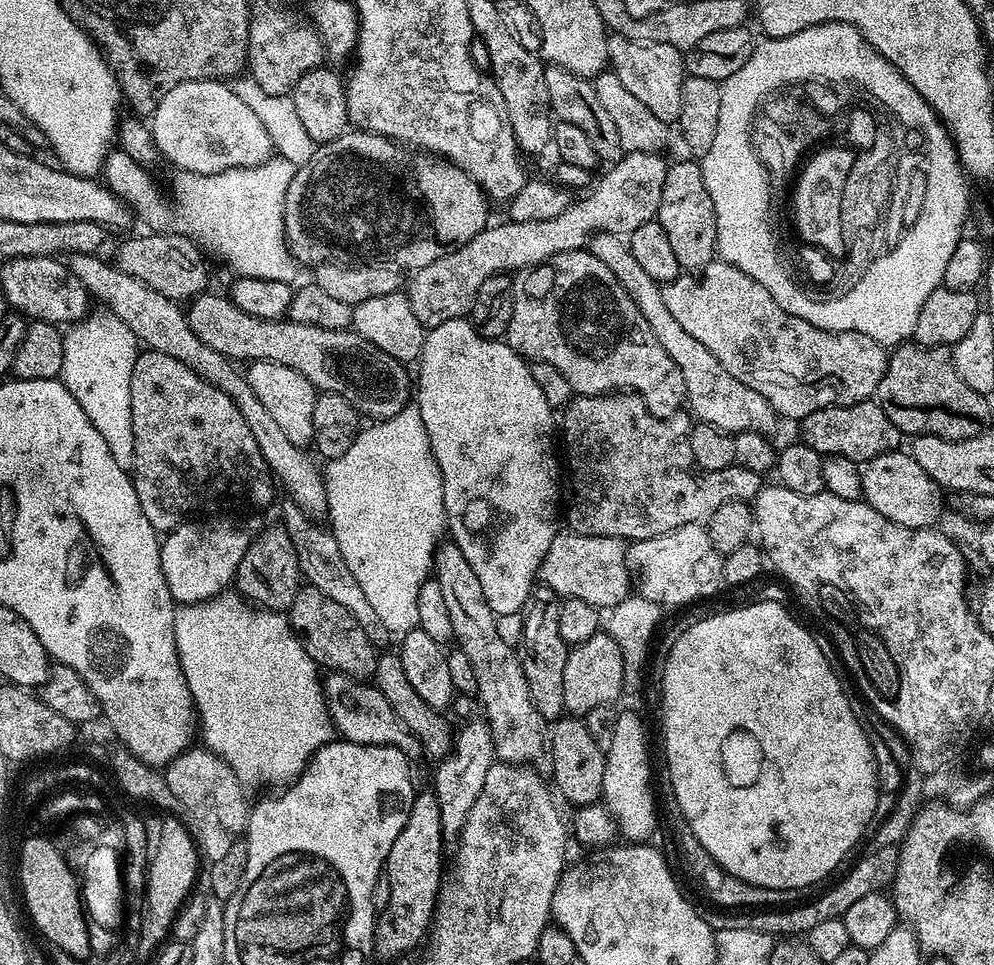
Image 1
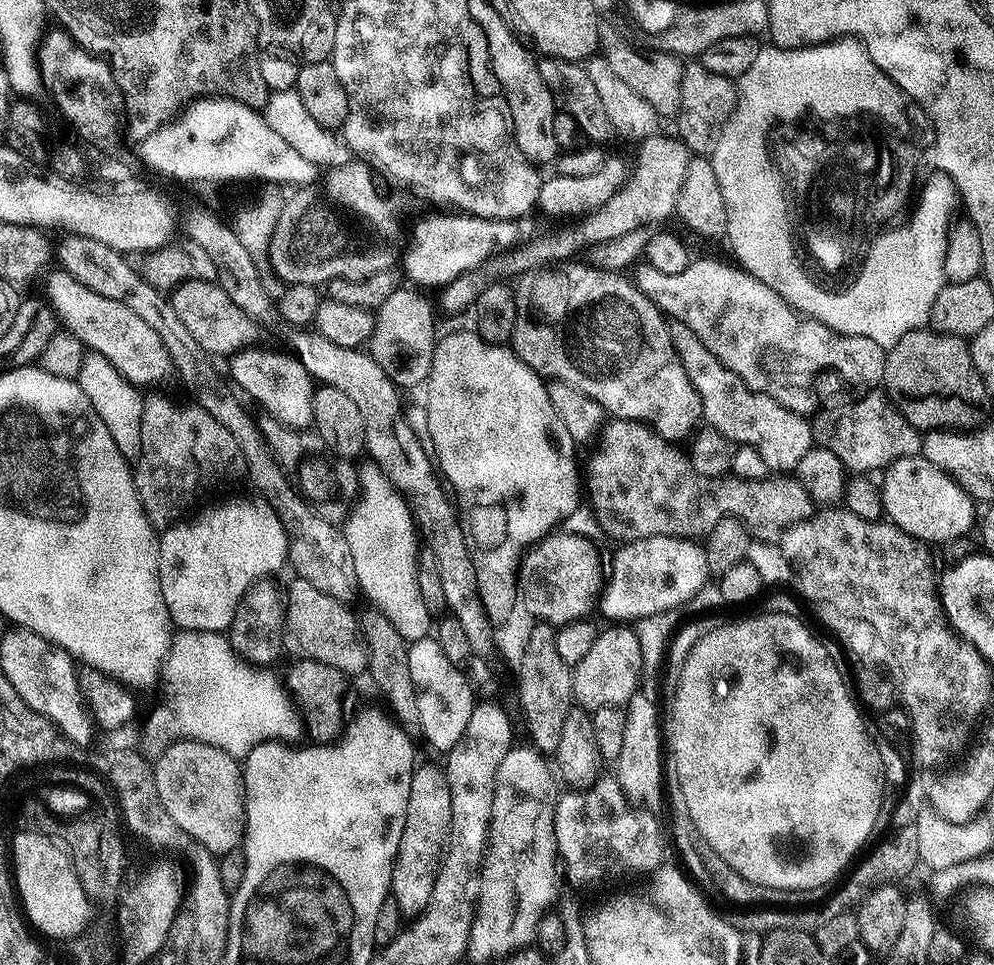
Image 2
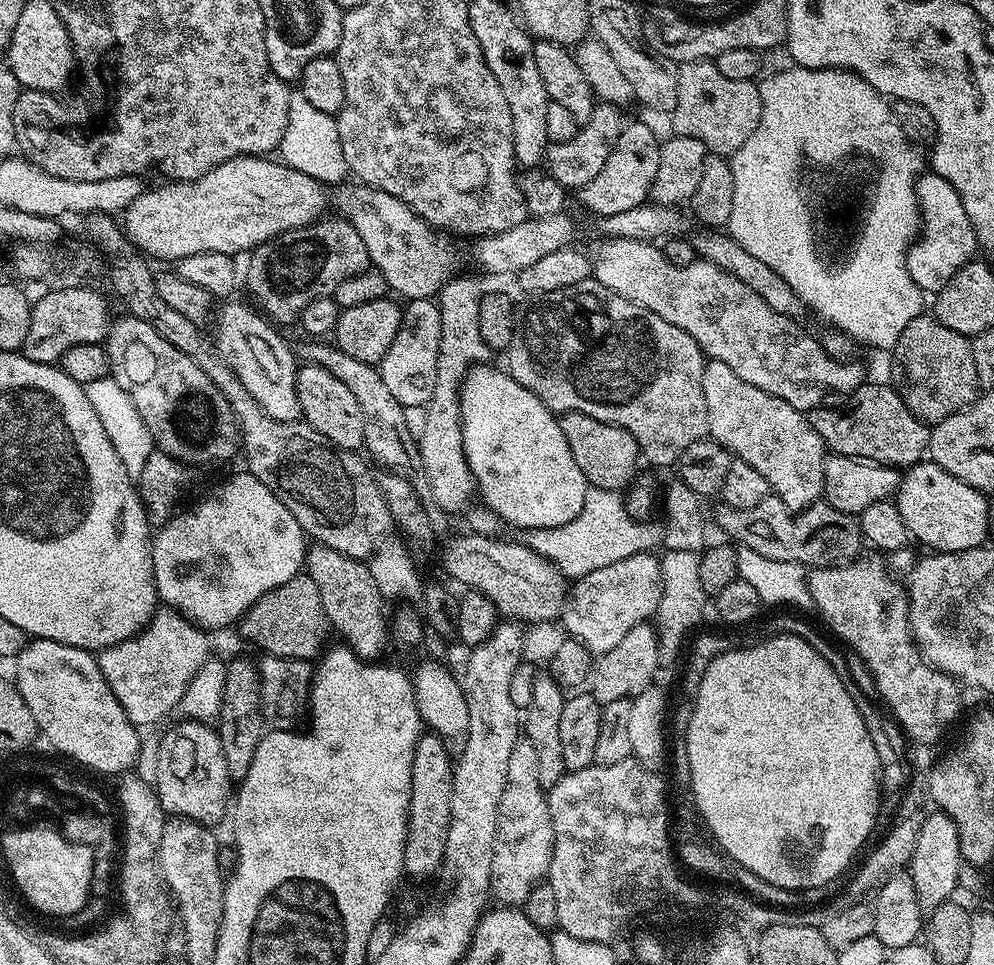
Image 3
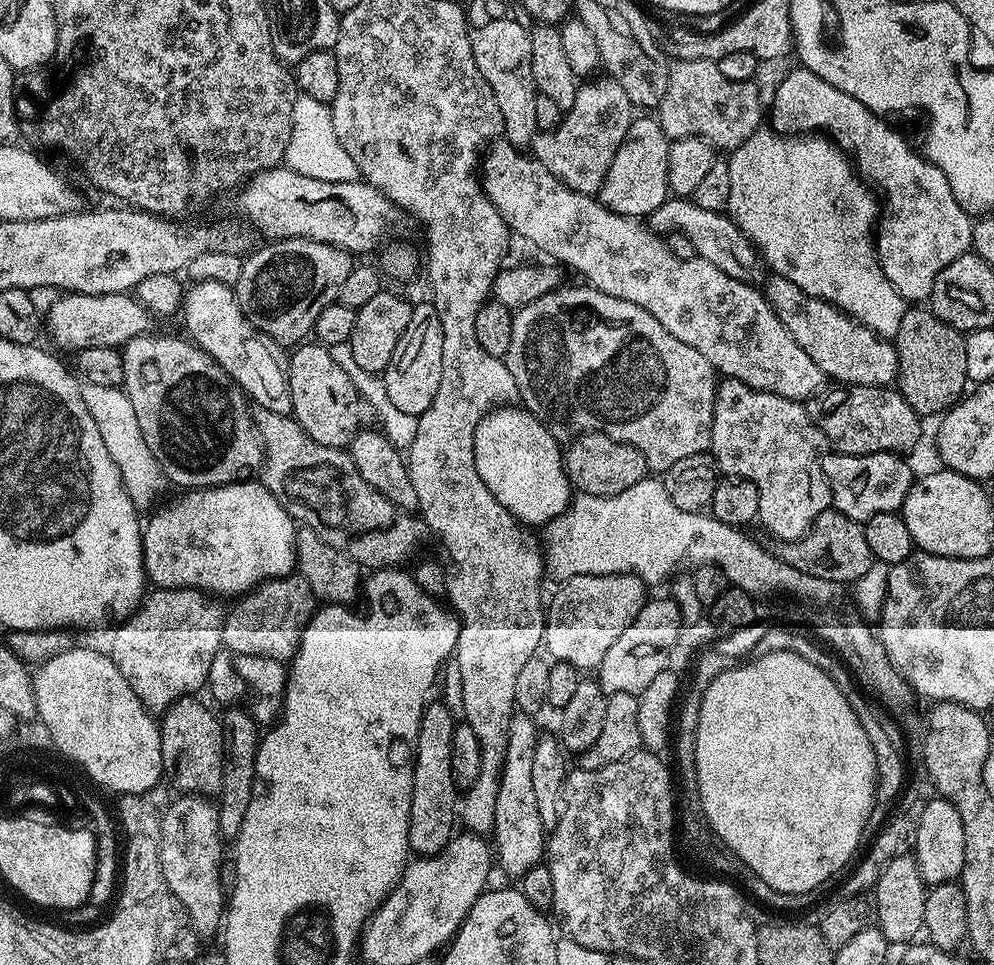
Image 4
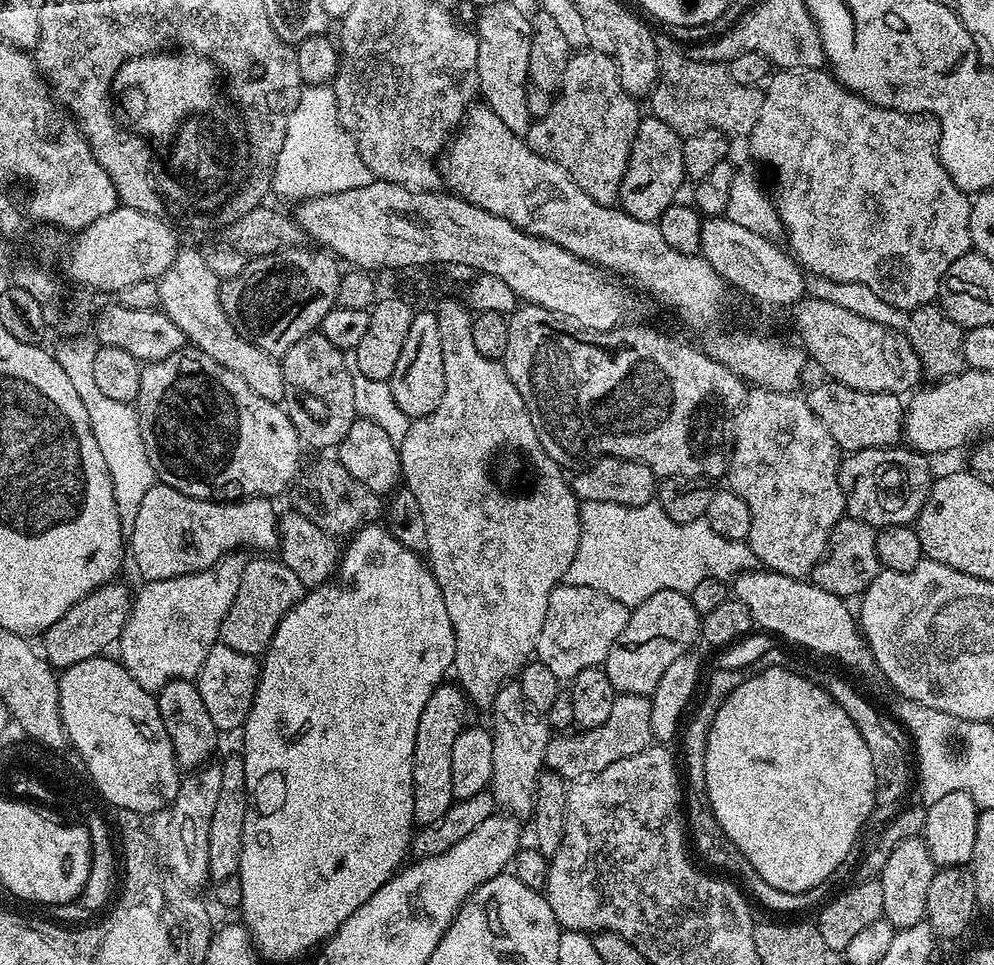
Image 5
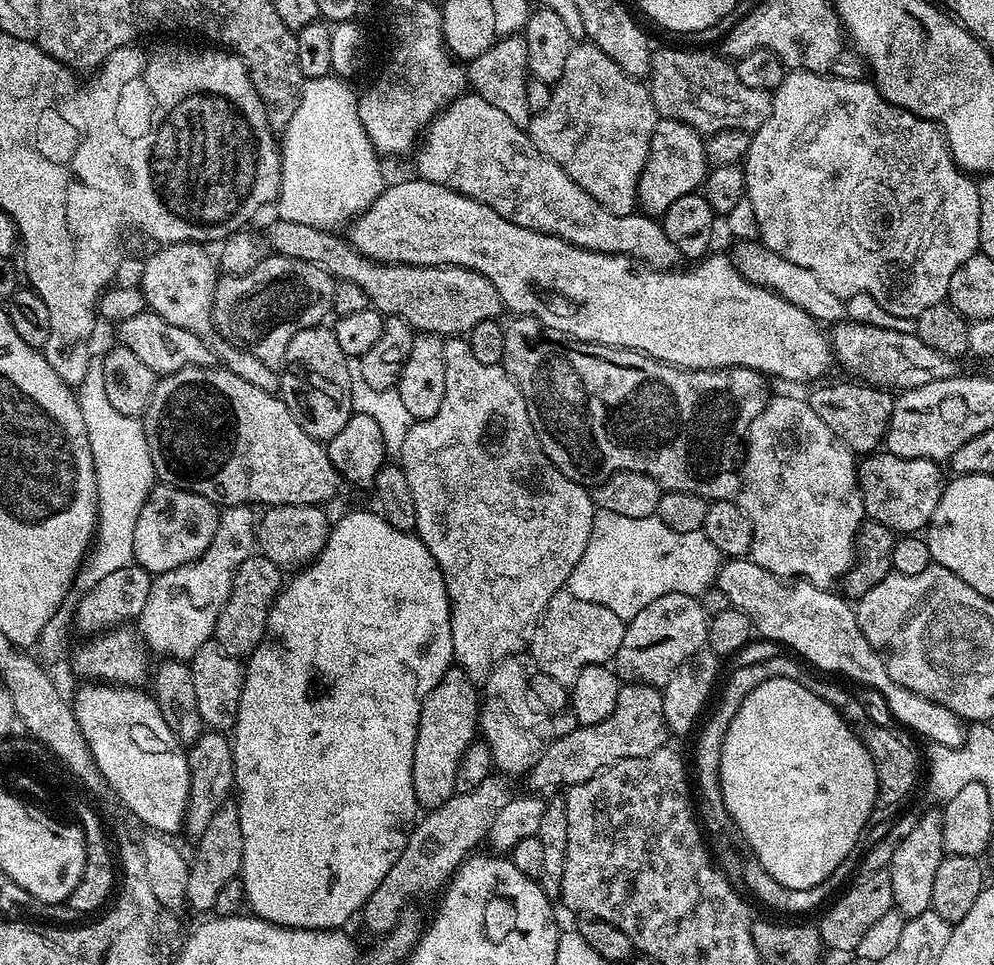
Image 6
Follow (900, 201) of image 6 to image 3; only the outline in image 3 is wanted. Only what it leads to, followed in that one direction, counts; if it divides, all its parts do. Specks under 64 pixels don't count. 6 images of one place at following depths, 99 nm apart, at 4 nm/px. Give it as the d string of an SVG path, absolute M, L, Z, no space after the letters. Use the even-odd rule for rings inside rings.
M928 170L917 178L916 202L920 205L920 231L908 245L908 255L904 261L910 278L914 278L921 293L935 294L977 255L976 235L958 198L958 190L954 190L954 186L950 186L950 182L946 182L946 178L937 172Z

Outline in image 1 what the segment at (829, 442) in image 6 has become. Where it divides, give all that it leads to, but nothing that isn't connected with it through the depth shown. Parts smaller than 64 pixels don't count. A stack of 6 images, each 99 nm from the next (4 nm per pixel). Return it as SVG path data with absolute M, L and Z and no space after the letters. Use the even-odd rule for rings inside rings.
M598 232L588 241L586 248L594 254L594 258L598 258L598 262L602 262L602 266L606 266L606 270L610 270L610 274L614 274L614 278L618 278L622 290L626 290L626 294L634 298L634 304L638 306L638 310L642 310L642 316L649 323L650 330L654 330L654 338L658 338L659 344L666 349L666 354L674 358L674 366L682 370L684 394L687 407L692 407L691 415L696 415L695 419L699 423L721 428L729 434L771 433L771 428L778 423L778 417L766 398L750 390L750 386L742 386L742 382L738 382L738 378L726 371L722 362L718 362L718 358L714 358L714 354L710 354L706 346L702 346L702 342L698 342L698 338L682 330L681 324L666 307L662 285L650 278L650 274L646 274L643 266L634 259L634 250L630 250L628 236L622 232Z

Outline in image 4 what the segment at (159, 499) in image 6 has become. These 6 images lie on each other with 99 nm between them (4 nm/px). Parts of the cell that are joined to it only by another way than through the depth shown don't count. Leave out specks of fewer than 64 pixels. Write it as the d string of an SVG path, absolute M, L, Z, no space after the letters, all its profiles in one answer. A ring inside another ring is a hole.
M245 478L220 488L185 491L177 500L170 501L165 508L157 507L147 517L142 528L144 570L147 579L151 583L153 580L157 589L195 588L197 592L211 594L216 598L239 598L251 592L256 585L287 576L295 569L297 525L290 513L280 505L278 498L270 494L268 487L262 482L256 481L255 484L254 481Z

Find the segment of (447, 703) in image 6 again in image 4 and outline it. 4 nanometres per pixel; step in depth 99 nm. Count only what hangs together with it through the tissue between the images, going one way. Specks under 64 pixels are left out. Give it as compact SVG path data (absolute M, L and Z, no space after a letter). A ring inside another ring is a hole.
M432 702L425 707L424 717L418 726L408 823L408 846L417 857L433 856L441 852L451 842L458 828L458 787L451 768L457 725L458 720L452 717L446 705Z

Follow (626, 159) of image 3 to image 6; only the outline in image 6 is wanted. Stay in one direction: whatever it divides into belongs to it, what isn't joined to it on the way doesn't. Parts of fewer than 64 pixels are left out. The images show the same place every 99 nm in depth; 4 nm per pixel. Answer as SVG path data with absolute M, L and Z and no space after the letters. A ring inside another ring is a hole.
M657 119L656 129L650 138L650 150L646 158L646 166L642 166L642 174L638 178L636 198L641 213L653 218L663 217L664 212L670 210L670 206L674 206L674 202L678 202L678 198L697 191L703 185L704 178L710 171L704 141L705 137L701 133L695 132L689 124L683 124L677 120Z

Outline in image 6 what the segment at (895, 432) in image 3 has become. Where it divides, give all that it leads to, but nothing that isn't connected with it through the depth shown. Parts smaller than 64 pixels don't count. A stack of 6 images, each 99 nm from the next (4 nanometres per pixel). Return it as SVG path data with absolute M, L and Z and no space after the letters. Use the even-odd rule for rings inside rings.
M852 382L856 384L824 384L821 383L819 386L821 388L816 388L812 392L812 396L809 395L807 397L808 405L814 410L814 414L818 414L818 418L822 418L822 422L826 422L826 426L830 426L830 430L838 437L839 440L843 442L843 444L852 451L854 454L872 454L877 451L884 443L884 436L888 432L888 423L890 422L890 418L892 417L892 406L894 403L894 396L891 391L875 387L870 384L865 384L863 382Z

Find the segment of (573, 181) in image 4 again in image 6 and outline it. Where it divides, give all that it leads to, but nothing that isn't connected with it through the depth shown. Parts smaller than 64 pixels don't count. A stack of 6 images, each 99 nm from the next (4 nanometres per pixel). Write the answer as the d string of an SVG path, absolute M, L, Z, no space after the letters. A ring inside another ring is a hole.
M580 42L570 50L570 58L566 58L566 70L562 70L562 78L553 87L550 106L527 121L526 131L538 151L562 166L594 202L610 210L610 214L631 216L638 208L638 178L642 166L646 166L657 119L649 85L643 79L626 75L598 45Z

